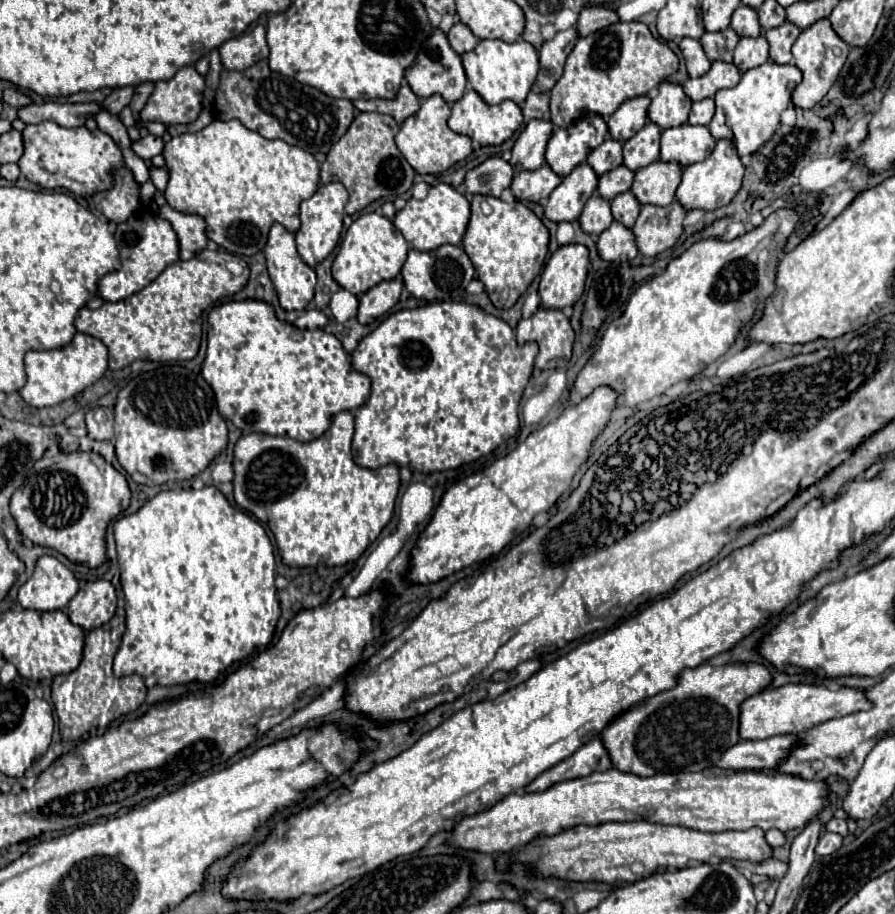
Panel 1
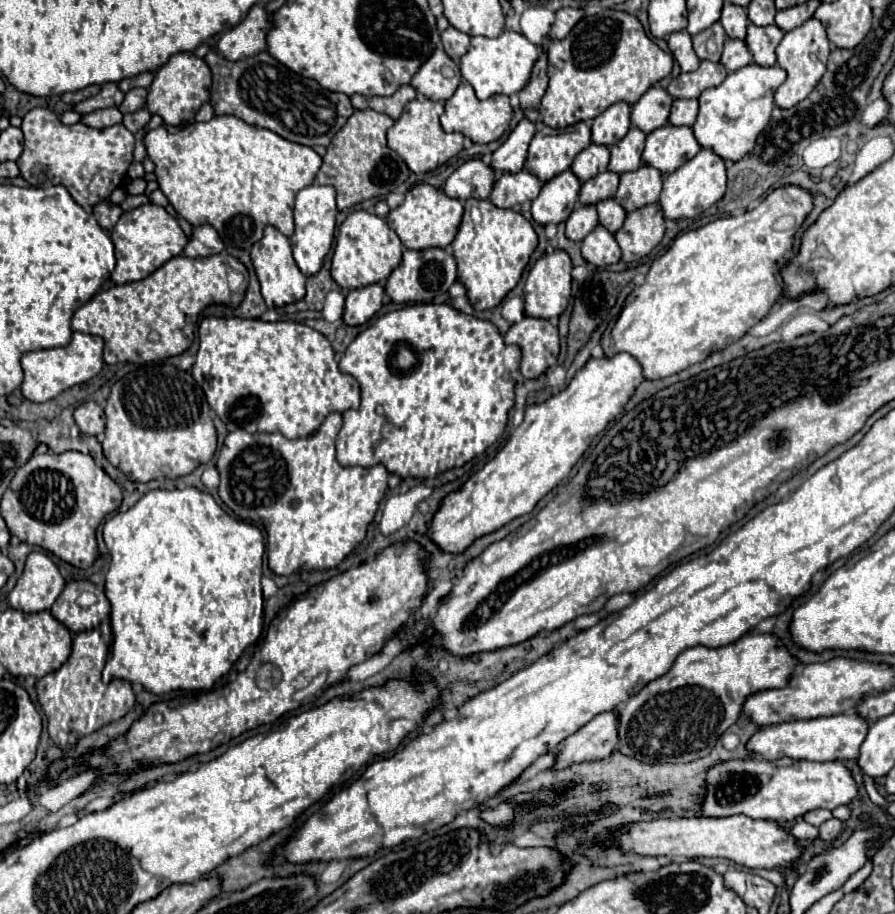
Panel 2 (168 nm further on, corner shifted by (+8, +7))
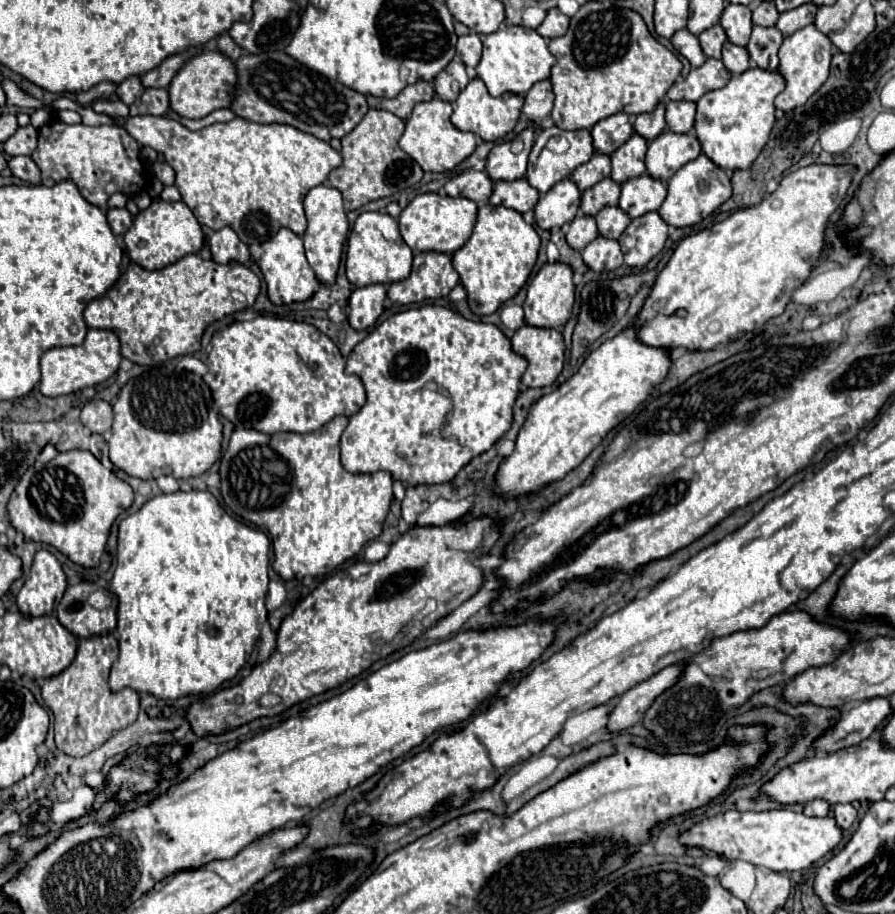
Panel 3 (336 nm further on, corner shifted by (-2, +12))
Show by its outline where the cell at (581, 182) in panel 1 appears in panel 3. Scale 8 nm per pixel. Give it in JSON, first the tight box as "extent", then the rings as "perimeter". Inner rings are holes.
{"extent":[534,177,580,229],"perimeter":[[[568,177],[556,183],[548,193],[544,193],[538,199],[534,207],[534,219],[542,229],[562,227],[564,223],[570,223],[578,215],[578,209],[580,209],[580,189]]]}

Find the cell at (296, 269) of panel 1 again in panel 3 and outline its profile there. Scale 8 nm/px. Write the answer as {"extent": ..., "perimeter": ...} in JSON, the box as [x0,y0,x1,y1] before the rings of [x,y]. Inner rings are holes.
{"extent":[258,227,320,305],"perimeter":[[[282,227],[272,239],[262,243],[262,251],[264,253],[262,253],[258,265],[260,265],[260,271],[262,271],[266,287],[268,287],[268,297],[274,305],[306,301],[320,289],[320,281],[316,279],[314,271],[310,269],[310,265],[306,261],[300,235]]]}

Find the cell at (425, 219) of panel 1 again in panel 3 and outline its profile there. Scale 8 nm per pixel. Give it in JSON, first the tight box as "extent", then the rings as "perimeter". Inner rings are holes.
{"extent":[398,193,478,253],"perimeter":[[[422,193],[416,195],[408,207],[398,215],[400,235],[404,241],[418,251],[442,251],[454,253],[458,251],[470,237],[474,221],[476,221],[478,205],[466,197],[450,197],[440,193]]]}

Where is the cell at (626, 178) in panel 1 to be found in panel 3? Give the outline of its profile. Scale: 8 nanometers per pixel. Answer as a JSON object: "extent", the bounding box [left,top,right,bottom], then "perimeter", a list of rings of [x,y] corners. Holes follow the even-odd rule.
{"extent":[580,177,620,215],"perimeter":[[[606,177],[582,193],[580,207],[586,215],[596,215],[606,205],[618,205],[618,197],[620,197],[620,183]]]}

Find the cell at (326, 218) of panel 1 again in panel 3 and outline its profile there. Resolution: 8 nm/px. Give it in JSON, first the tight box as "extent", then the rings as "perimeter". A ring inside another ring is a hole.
{"extent":[304,185,348,285],"perimeter":[[[316,185],[314,189],[308,191],[304,199],[304,209],[308,217],[308,229],[304,233],[304,249],[306,249],[308,263],[320,283],[332,285],[336,279],[338,265],[340,265],[342,247],[348,235],[348,219],[346,219],[346,211],[342,205],[342,195],[338,189],[330,185]]]}

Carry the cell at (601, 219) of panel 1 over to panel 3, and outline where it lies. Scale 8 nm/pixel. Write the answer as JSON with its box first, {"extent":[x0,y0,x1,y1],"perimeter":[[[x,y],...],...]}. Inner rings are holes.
{"extent":[566,215,598,251],"perimeter":[[[576,215],[566,233],[568,243],[578,251],[582,251],[596,237],[598,237],[598,227],[596,227],[596,219],[592,215]]]}

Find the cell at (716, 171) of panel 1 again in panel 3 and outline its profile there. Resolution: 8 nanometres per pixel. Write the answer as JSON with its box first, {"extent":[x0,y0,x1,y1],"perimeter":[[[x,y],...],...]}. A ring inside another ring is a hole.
{"extent":[658,153,732,227],"perimeter":[[[702,153],[698,159],[678,169],[674,177],[668,181],[668,197],[664,199],[658,213],[668,225],[690,227],[690,225],[700,223],[704,217],[708,217],[718,205],[730,199],[730,195],[732,195],[732,183],[730,183],[728,173]]]}

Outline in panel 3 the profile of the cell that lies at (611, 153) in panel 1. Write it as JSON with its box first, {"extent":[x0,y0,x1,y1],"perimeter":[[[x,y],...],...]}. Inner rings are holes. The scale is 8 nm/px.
{"extent":[572,151,610,191],"perimeter":[[[596,151],[590,161],[576,167],[576,171],[572,173],[572,181],[578,185],[580,191],[586,191],[598,181],[606,179],[608,175],[610,175],[610,157]]]}

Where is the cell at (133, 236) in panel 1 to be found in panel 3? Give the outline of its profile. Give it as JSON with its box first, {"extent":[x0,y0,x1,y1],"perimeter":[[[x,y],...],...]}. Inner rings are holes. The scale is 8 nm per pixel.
{"extent":[124,199,204,269],"perimeter":[[[162,199],[152,201],[152,205],[144,211],[140,211],[134,217],[132,227],[124,233],[126,253],[132,263],[140,265],[142,269],[162,269],[170,263],[176,263],[188,253],[198,253],[204,243],[204,233],[200,229],[200,223],[192,215],[192,211],[186,207],[184,201],[178,203],[166,203]]]}

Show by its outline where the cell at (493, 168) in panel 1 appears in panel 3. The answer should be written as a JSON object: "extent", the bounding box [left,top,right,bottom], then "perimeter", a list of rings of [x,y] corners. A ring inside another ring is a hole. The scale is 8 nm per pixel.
{"extent":[444,169,494,203],"perimeter":[[[468,169],[468,171],[460,173],[456,179],[450,179],[444,185],[444,191],[450,197],[468,197],[476,203],[486,203],[492,193],[492,185],[494,183],[486,171]]]}

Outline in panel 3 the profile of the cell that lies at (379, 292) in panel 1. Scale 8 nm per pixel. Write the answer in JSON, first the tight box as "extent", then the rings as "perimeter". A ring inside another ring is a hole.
{"extent":[348,285,386,329],"perimeter":[[[368,285],[362,289],[354,289],[350,295],[350,313],[348,323],[354,329],[368,329],[376,323],[376,319],[384,311],[386,287],[384,285]]]}

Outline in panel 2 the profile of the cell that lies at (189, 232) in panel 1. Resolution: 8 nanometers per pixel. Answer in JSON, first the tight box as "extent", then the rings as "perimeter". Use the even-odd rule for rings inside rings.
{"extent":[184,224,224,258],"perimeter":[[[204,224],[204,226],[194,228],[194,234],[188,246],[184,248],[184,254],[188,258],[206,258],[212,254],[220,254],[222,250],[224,250],[224,242],[220,240],[218,232],[212,226]]]}

